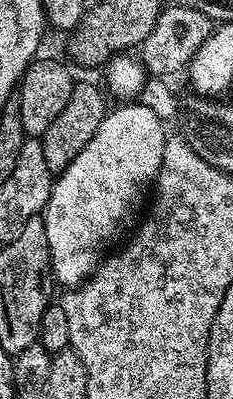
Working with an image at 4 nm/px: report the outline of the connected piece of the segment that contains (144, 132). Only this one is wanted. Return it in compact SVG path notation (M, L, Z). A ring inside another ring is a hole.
M140 103L118 105L121 105L118 109L110 108L106 112L103 123L99 123L99 131L91 135L91 143L87 143L87 147L83 147L83 151L79 151L79 155L71 159L63 172L56 174L49 202L43 210L51 277L56 284L58 281L64 287L76 287L89 280L94 269L103 260L106 252L104 249L121 236L124 238L138 224L142 216L141 208L145 205L145 196L148 193L150 196L161 170L167 132L165 133L166 126L159 115L155 115L151 107L143 107Z

